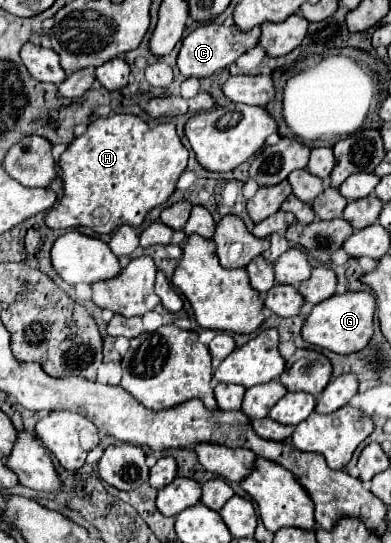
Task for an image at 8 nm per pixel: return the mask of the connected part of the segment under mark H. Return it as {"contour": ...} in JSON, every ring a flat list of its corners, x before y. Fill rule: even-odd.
{"contour":[[133,114,97,118,59,158,65,194,47,214,47,226,87,226,97,234,109,234,123,224,139,226,151,208,165,204,175,192,187,160,189,152,179,140,173,122,149,124]]}

